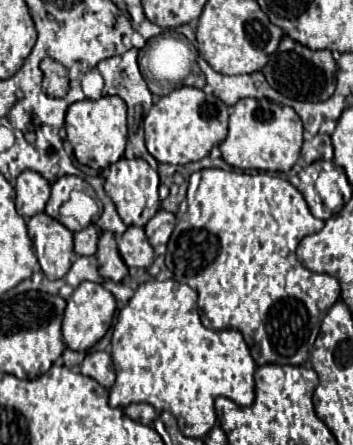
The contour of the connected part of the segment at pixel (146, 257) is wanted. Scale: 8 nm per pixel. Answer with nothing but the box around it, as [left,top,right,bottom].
[119,226,155,268]

